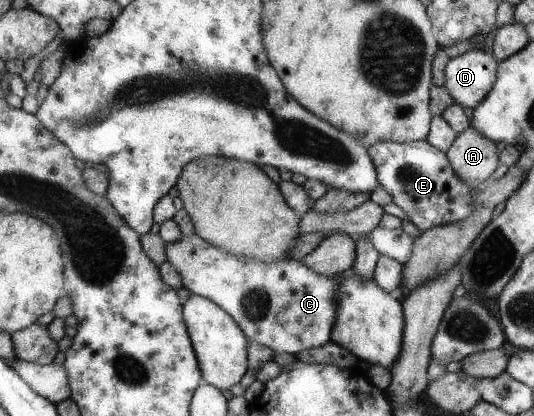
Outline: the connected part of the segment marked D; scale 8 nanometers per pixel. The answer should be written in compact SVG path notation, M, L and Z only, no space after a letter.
M482 48L463 52L446 63L443 86L454 103L476 108L493 88L497 64L495 56Z

